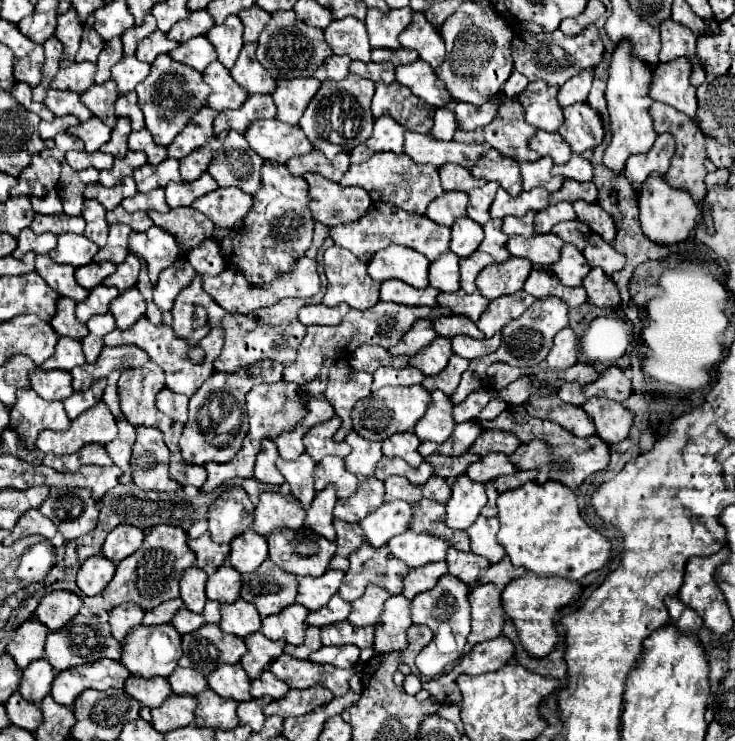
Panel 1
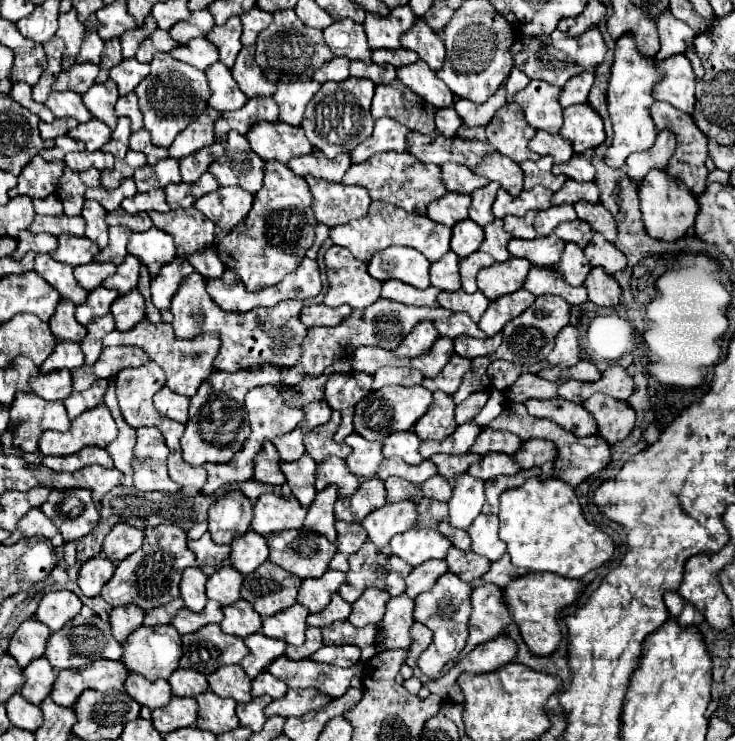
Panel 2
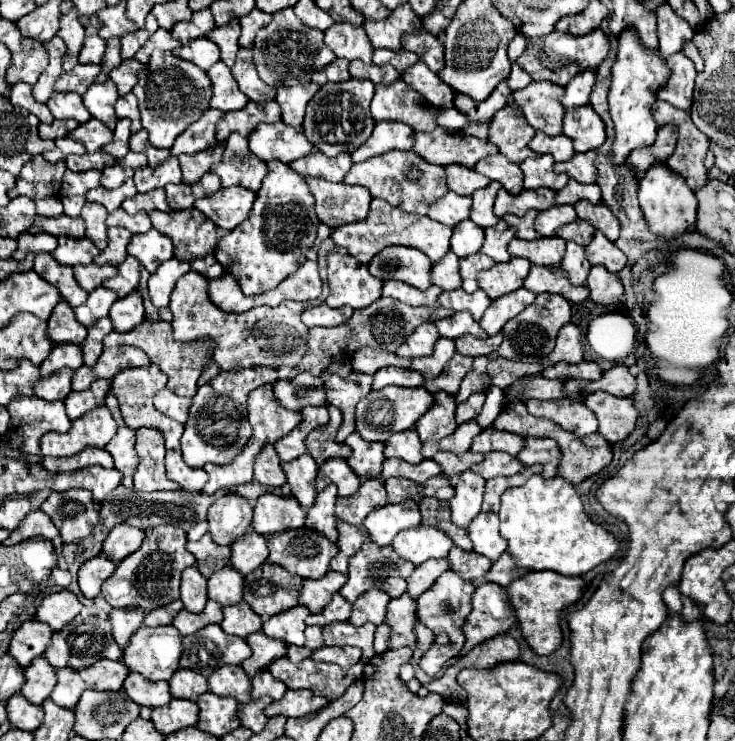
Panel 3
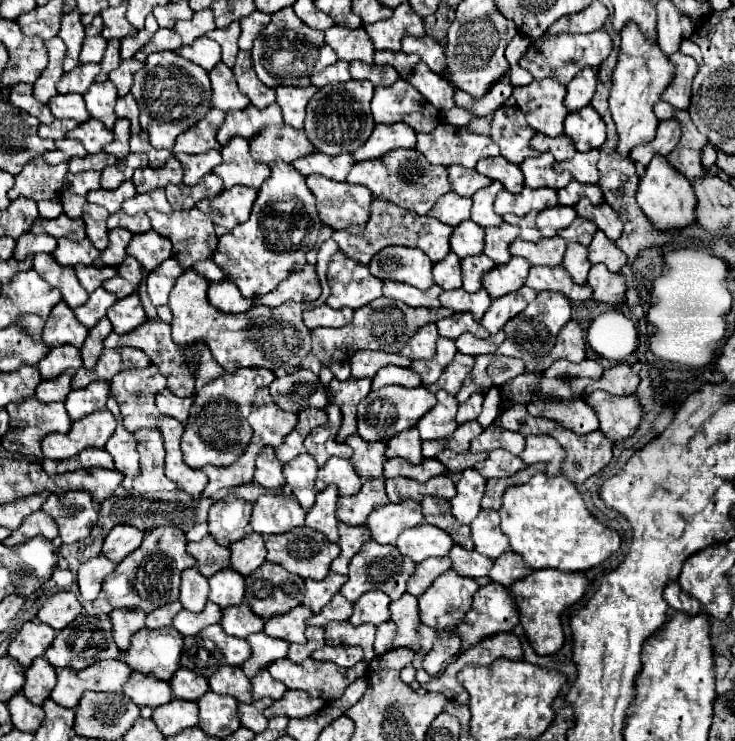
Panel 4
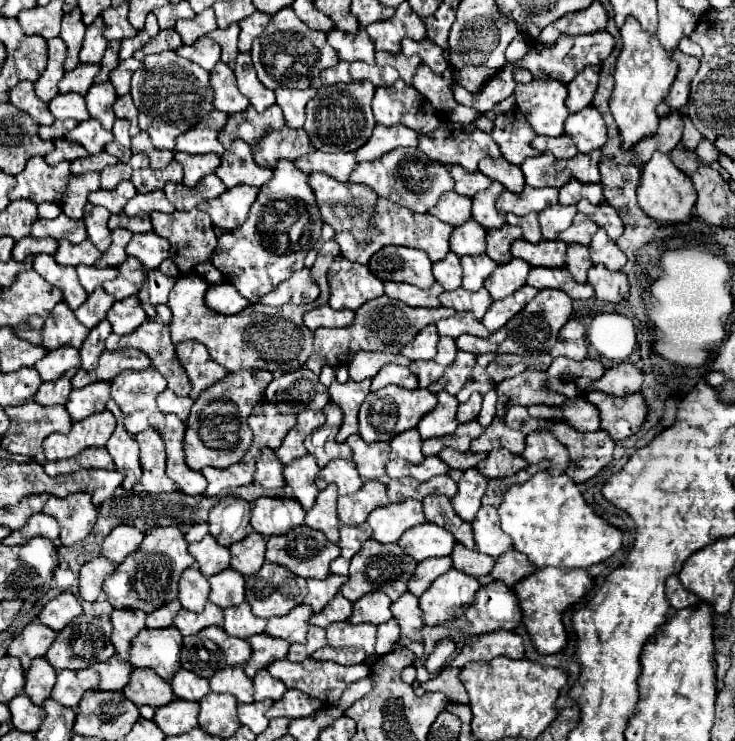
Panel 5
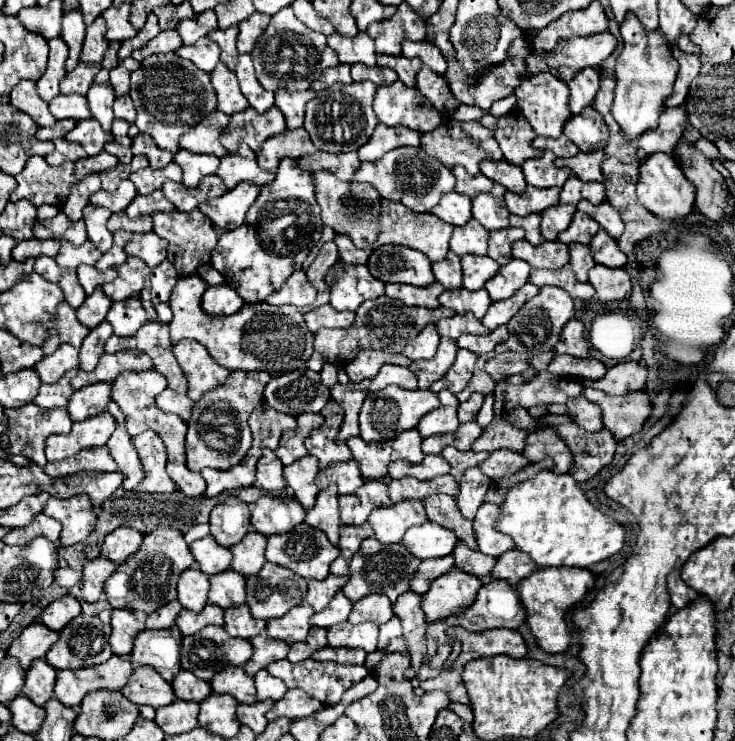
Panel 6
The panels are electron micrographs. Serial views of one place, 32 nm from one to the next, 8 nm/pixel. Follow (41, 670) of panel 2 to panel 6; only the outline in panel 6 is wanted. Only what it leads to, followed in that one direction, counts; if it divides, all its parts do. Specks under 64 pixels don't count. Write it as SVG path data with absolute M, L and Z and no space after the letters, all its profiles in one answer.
M44 658L34 660L30 670L26 672L24 694L36 706L44 706L46 700L54 696L54 682L56 682L56 670Z

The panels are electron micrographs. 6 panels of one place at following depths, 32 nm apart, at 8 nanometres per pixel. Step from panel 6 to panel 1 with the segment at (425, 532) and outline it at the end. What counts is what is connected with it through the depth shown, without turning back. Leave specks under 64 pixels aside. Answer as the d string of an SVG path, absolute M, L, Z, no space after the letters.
M408 530L408 532L388 540L388 548L392 550L392 554L396 558L406 562L410 568L420 568L424 564L444 560L448 542L444 542L436 536L430 536L430 534L416 534L416 532Z

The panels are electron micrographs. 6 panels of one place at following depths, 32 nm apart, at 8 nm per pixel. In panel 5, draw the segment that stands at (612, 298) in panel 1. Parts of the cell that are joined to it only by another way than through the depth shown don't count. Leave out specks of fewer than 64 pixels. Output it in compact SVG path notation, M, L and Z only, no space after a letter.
M596 264L588 272L588 282L594 288L594 296L602 302L622 302L628 294L628 278L624 272L610 272L604 264Z

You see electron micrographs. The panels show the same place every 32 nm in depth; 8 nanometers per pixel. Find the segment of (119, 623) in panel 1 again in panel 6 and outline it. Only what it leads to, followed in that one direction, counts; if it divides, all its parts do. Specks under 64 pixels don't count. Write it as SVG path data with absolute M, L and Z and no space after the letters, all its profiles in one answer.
M112 610L112 634L110 644L116 656L128 656L134 646L134 638L146 626L146 614L140 610Z

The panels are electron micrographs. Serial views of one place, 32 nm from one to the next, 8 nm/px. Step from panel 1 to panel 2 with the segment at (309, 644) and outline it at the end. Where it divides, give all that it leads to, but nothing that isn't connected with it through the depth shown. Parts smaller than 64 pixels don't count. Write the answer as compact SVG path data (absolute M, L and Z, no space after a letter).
M306 628L306 642L304 646L310 652L316 652L322 646L322 636L320 636L320 628Z

